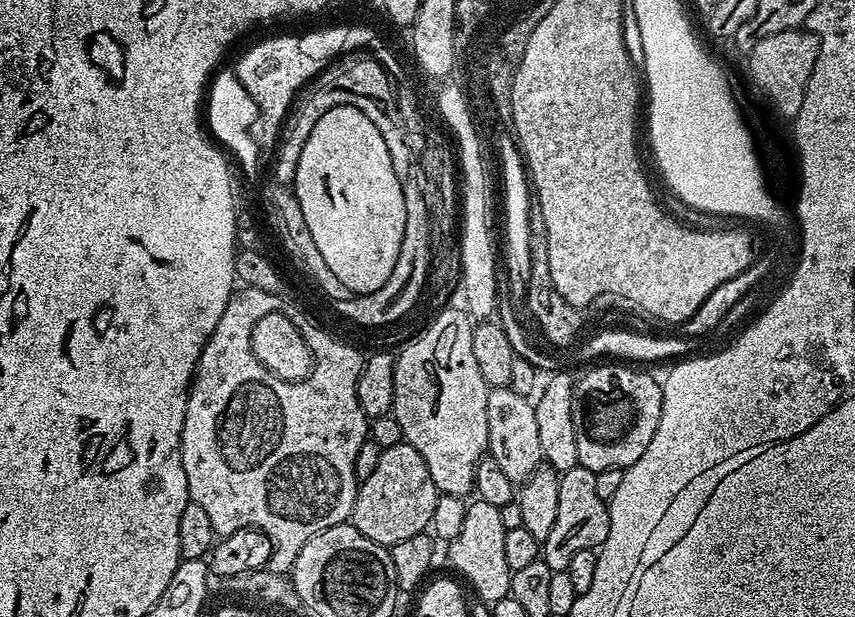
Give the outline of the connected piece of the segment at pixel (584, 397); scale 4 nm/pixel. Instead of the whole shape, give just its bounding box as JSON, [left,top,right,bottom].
[572,362,664,473]

